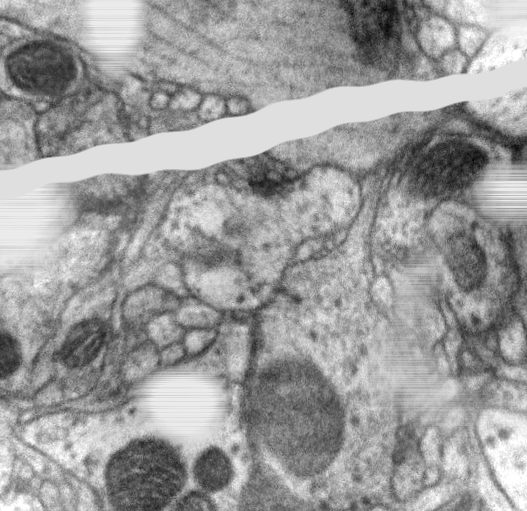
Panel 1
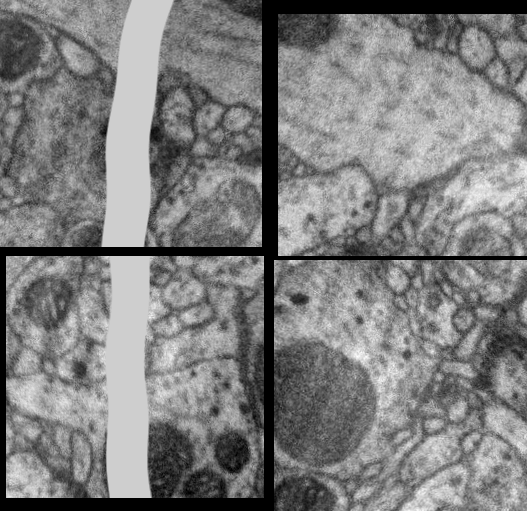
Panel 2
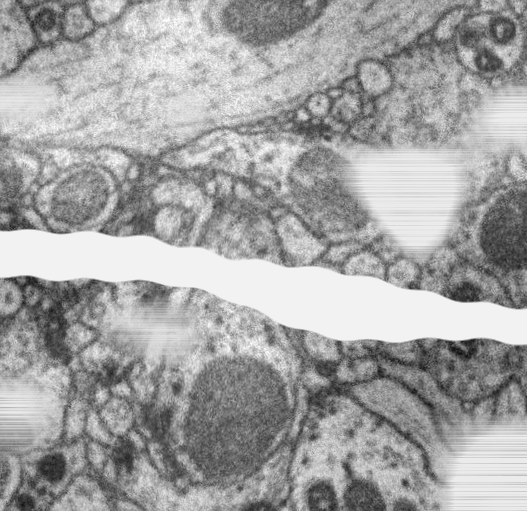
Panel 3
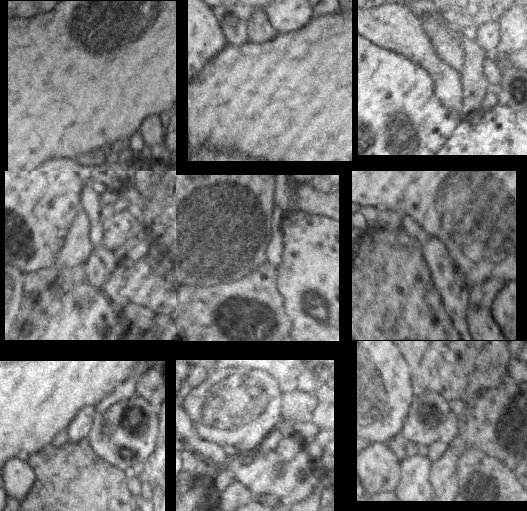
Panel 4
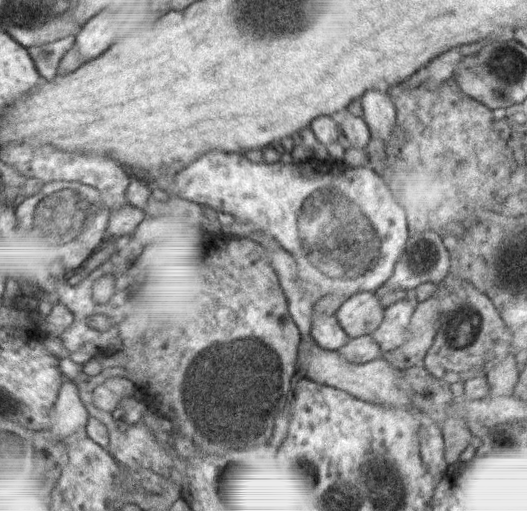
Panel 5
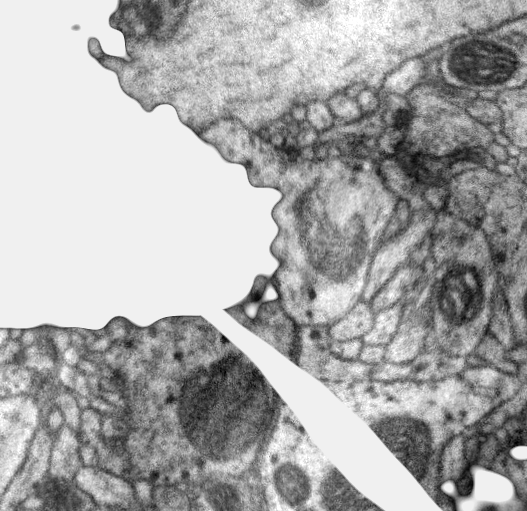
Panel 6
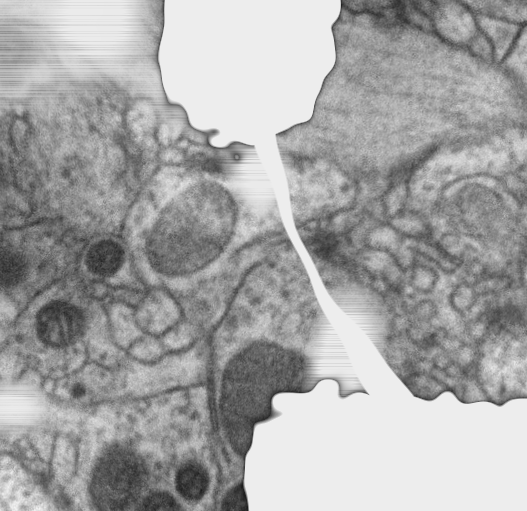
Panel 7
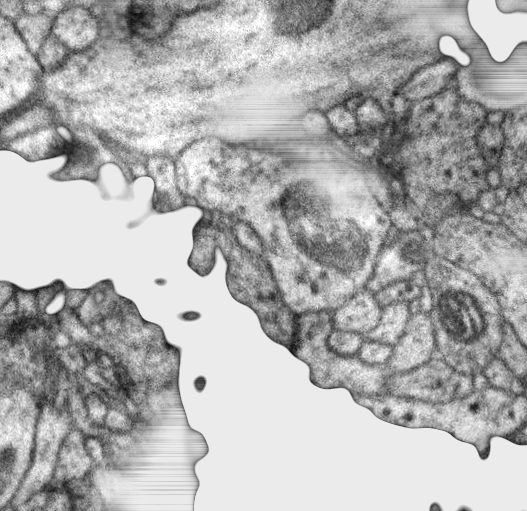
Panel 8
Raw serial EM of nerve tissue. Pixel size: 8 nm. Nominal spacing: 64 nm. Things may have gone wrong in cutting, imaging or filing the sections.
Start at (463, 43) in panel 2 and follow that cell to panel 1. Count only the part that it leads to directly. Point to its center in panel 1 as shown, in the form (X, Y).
(436, 35)

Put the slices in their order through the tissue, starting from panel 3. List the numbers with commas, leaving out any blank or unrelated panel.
3, 4, 5, 7, 2, 8, 6, 1

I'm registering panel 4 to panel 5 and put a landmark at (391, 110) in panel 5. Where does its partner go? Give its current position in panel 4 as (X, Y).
(29, 479)

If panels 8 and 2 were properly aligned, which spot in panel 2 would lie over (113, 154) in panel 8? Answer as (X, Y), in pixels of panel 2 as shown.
(448, 181)

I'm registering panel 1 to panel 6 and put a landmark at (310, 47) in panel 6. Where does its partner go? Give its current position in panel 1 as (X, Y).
(217, 47)

